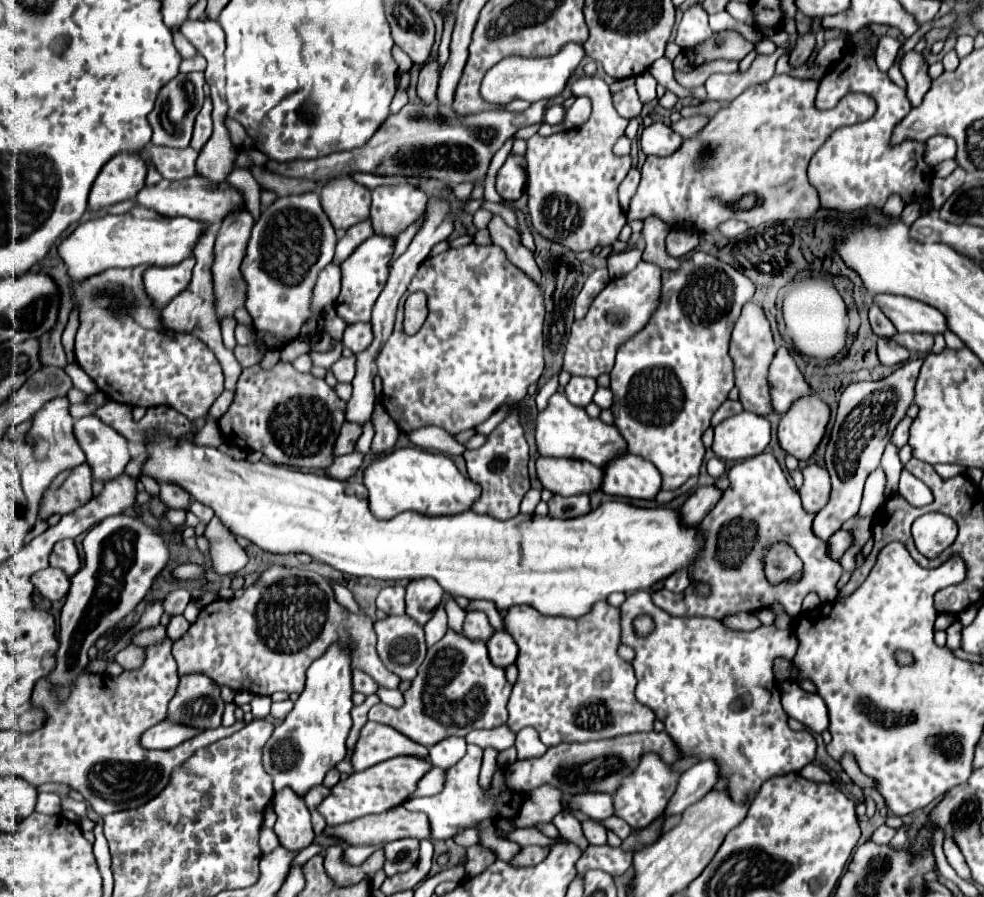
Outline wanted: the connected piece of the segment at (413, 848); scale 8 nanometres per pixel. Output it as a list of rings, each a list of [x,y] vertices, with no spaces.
[[[394,840],[384,846],[386,862],[384,870],[388,876],[406,872],[418,862],[418,840]]]

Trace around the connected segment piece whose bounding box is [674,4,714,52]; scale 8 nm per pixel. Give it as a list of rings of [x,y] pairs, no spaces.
[[[694,4],[684,12],[684,18],[678,26],[678,34],[676,34],[674,42],[684,52],[692,52],[696,46],[704,44],[710,36],[714,36],[714,32],[710,30],[710,26],[702,26],[702,18],[698,20],[698,6]]]

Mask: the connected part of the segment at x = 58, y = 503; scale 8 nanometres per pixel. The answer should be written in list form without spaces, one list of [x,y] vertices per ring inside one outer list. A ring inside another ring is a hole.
[[[80,464],[72,472],[60,474],[50,488],[46,490],[42,498],[42,506],[38,510],[40,520],[48,520],[54,514],[70,514],[76,508],[84,506],[94,494],[92,494],[92,472],[90,464]]]

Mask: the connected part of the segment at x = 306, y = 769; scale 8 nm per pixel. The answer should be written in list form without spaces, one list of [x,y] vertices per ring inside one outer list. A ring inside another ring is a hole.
[[[332,644],[322,658],[314,660],[306,672],[306,688],[294,702],[294,710],[276,726],[264,746],[264,770],[274,778],[274,790],[290,786],[304,796],[312,786],[322,784],[326,772],[346,756],[346,736],[350,732],[352,702],[352,666],[344,644]]]

